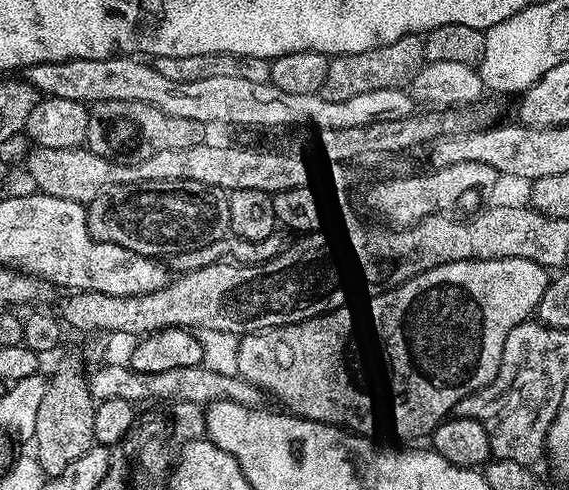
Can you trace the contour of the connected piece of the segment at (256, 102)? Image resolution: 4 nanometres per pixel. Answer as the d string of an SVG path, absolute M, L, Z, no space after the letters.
M131 54L100 60L77 58L48 64L32 64L26 69L25 79L44 97L65 98L69 102L81 102L88 106L110 100L141 102L173 118L189 118L204 126L232 124L235 128L350 130L353 126L369 126L382 120L409 118L417 112L417 101L411 97L410 91L401 88L368 90L365 94L345 98L345 102L329 102L322 94L285 94L269 82L245 82L244 79L228 76L177 83L169 78L162 78L150 63Z

